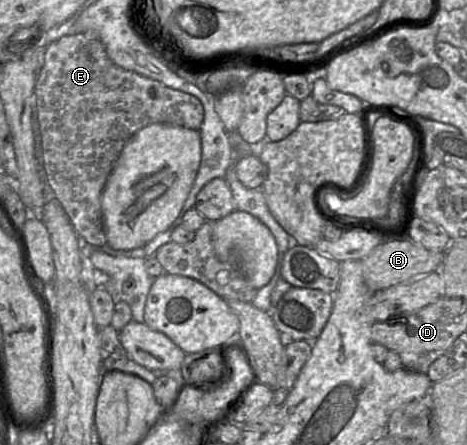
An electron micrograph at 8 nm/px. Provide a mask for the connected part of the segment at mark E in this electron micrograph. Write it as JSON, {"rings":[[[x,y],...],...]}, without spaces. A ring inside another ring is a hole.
{"rings":[[[96,33],[62,35],[49,44],[34,93],[41,133],[43,166],[49,185],[78,236],[93,246],[107,244],[101,193],[129,138],[143,127],[155,123],[199,130],[204,118],[202,103],[195,96],[171,89],[159,81],[117,66],[109,58]]]}

